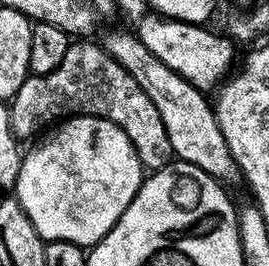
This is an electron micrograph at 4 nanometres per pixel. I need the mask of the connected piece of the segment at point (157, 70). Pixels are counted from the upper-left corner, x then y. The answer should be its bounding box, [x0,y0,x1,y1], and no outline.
[100,28,239,182]

